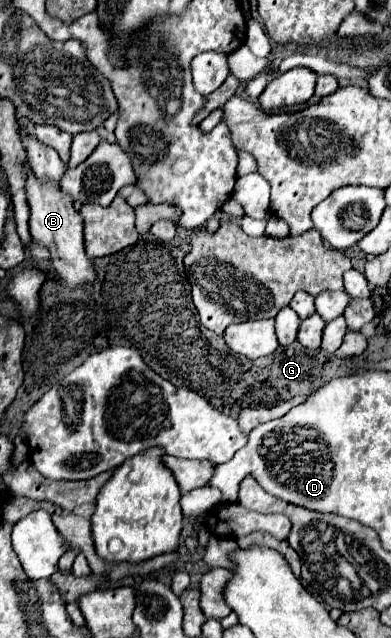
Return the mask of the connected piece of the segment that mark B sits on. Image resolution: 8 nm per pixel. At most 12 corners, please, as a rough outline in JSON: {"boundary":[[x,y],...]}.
{"boundary":[[27,176],[31,236],[63,286],[97,276],[83,220],[55,184]]}

